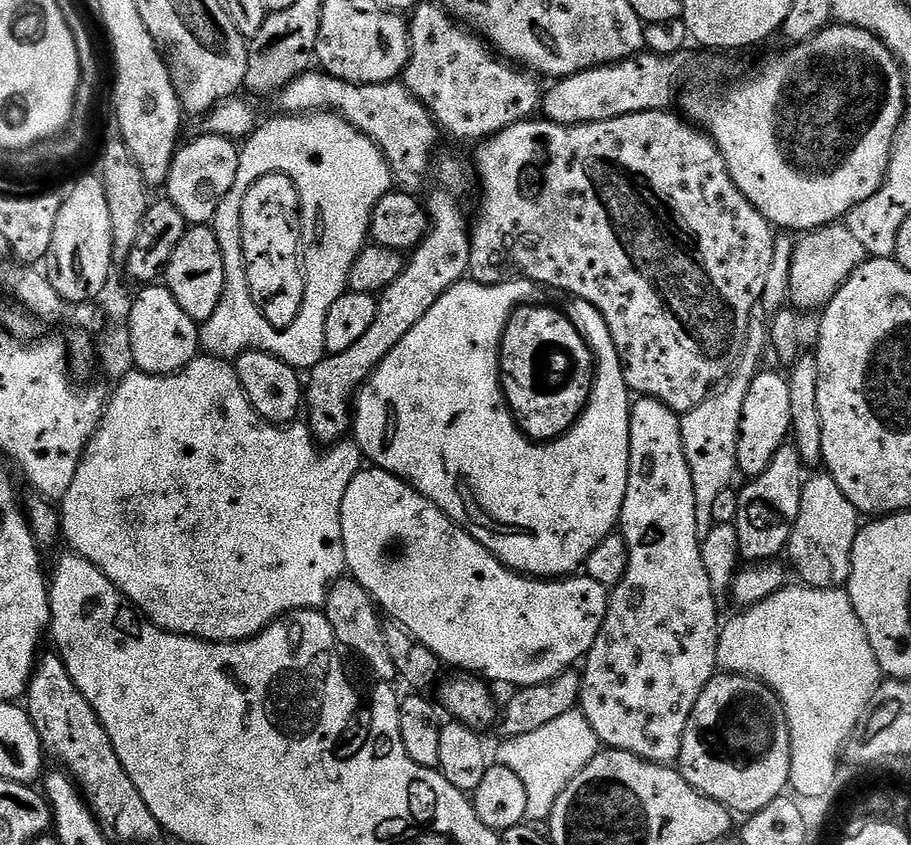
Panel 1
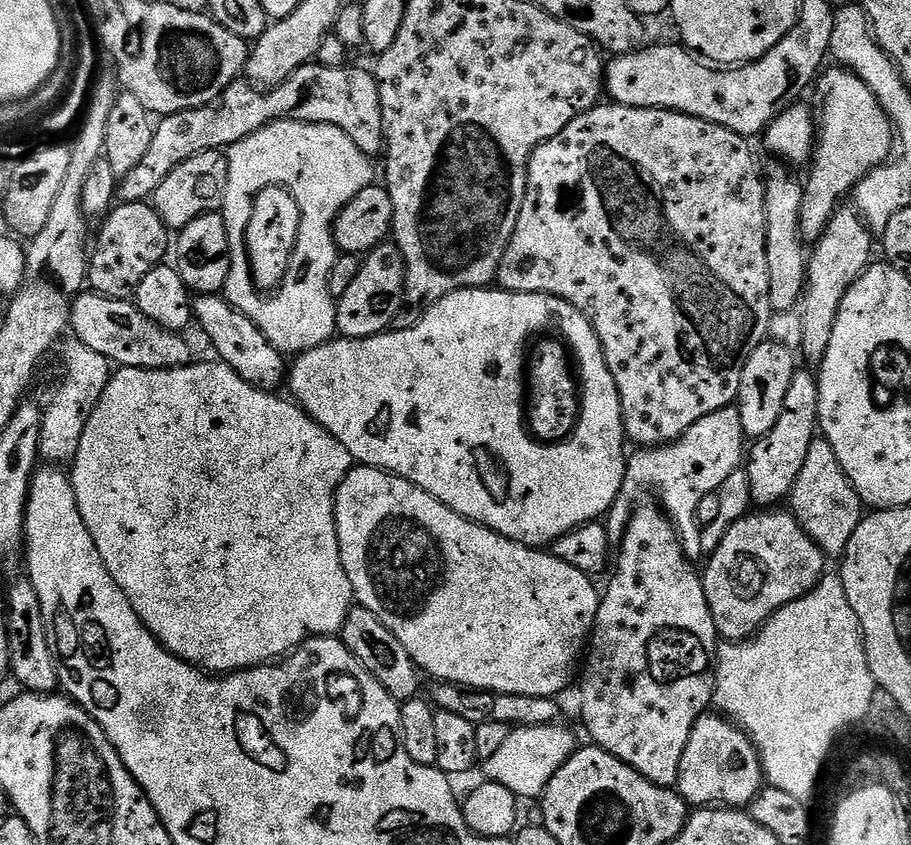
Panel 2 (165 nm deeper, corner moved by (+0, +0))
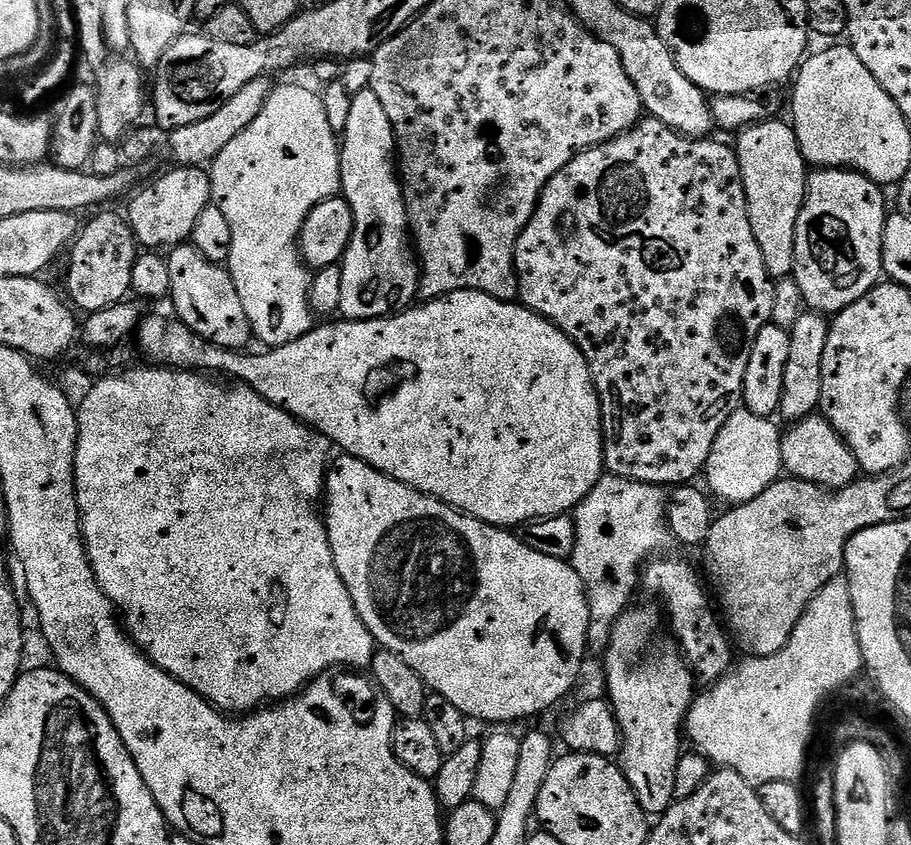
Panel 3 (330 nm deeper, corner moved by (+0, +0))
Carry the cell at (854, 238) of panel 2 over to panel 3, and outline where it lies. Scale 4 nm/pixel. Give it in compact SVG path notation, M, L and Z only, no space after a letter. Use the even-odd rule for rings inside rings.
M822 168L813 171L808 178L808 193L802 206L802 214L798 214L798 230L796 231L796 245L794 246L794 266L792 267L792 276L796 280L796 288L800 291L802 299L808 303L807 307L811 311L821 314L835 314L848 308L858 298L862 298L871 288L881 283L884 276L884 263L882 262L882 234L884 233L884 222L886 211L884 212L884 196L881 185L875 184L871 179L862 173L849 170L847 168Z

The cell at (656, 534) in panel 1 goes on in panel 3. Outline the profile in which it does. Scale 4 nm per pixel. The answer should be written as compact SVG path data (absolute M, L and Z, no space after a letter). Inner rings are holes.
M629 607L618 618L602 657L602 667L608 683L606 699L620 727L620 769L630 782L645 816L659 818L676 800L676 771L682 755L680 736L682 740L688 712L698 696L698 684L692 669L675 651L652 656L649 660L644 657L660 628L660 620L662 624L662 616L652 608L636 607Z

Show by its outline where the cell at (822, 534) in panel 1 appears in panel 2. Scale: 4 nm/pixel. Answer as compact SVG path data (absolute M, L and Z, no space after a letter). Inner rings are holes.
M823 438L813 440L806 453L806 462L792 487L790 511L807 536L823 550L825 557L843 557L846 546L850 546L850 538L854 538L854 530L860 525L862 505L860 495L838 462L838 454L834 454Z

